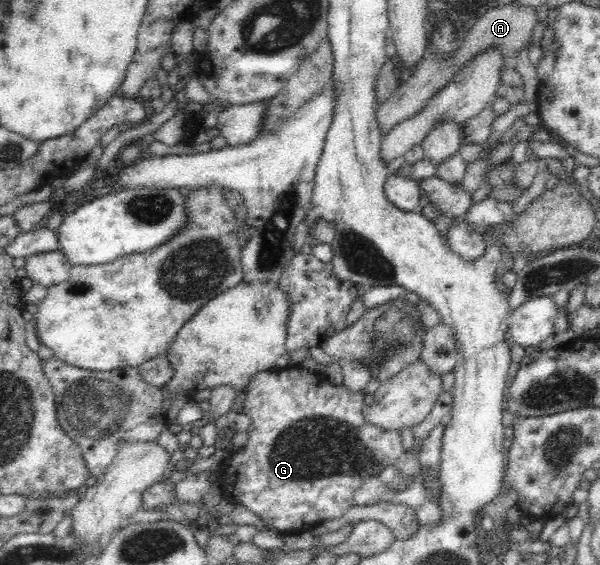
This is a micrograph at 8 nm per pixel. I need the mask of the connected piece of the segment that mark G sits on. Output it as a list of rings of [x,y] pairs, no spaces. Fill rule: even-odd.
[[[288,367],[280,370],[261,371],[255,373],[246,389],[246,400],[243,409],[239,410],[250,418],[251,425],[247,428],[247,443],[241,449],[234,452],[233,456],[226,461],[217,473],[217,480],[222,486],[224,495],[235,504],[244,506],[253,514],[257,515],[263,522],[265,528],[278,530],[278,532],[289,532],[289,530],[301,530],[303,524],[313,524],[318,521],[331,520],[343,516],[352,506],[352,498],[355,491],[371,477],[377,477],[386,466],[393,466],[400,460],[406,451],[403,447],[403,437],[401,432],[385,431],[367,423],[363,417],[363,396],[361,394],[350,394],[345,387],[331,386],[320,374],[312,374],[299,367]]]

